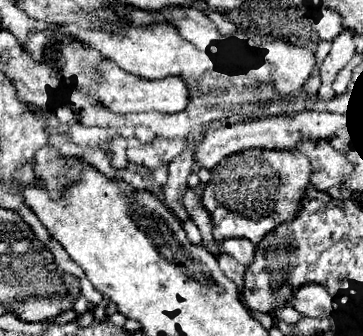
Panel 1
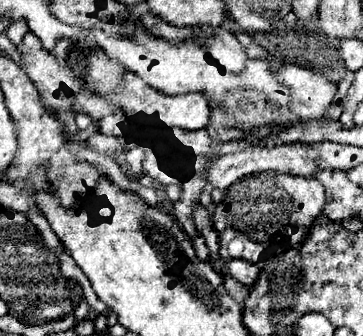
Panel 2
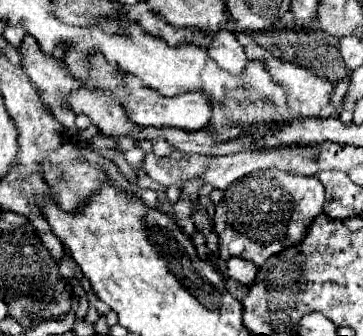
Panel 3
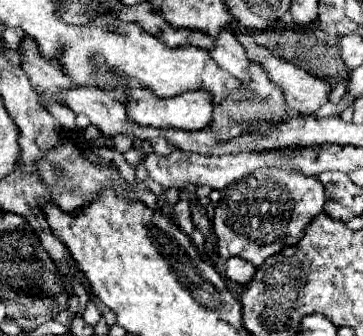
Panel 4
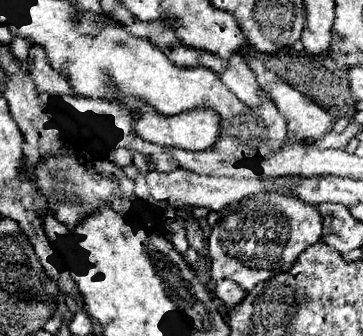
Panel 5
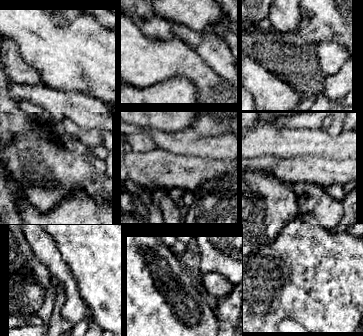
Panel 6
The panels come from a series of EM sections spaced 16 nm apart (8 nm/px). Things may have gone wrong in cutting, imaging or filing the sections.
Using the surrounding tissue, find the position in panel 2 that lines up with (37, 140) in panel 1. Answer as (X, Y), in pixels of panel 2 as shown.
(54, 144)

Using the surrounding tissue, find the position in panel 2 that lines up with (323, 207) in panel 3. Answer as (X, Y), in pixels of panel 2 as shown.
(323, 208)

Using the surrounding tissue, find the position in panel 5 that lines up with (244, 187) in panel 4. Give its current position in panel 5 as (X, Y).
(242, 211)

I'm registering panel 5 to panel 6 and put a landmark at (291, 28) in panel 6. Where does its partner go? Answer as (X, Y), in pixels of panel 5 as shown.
(323, 51)

